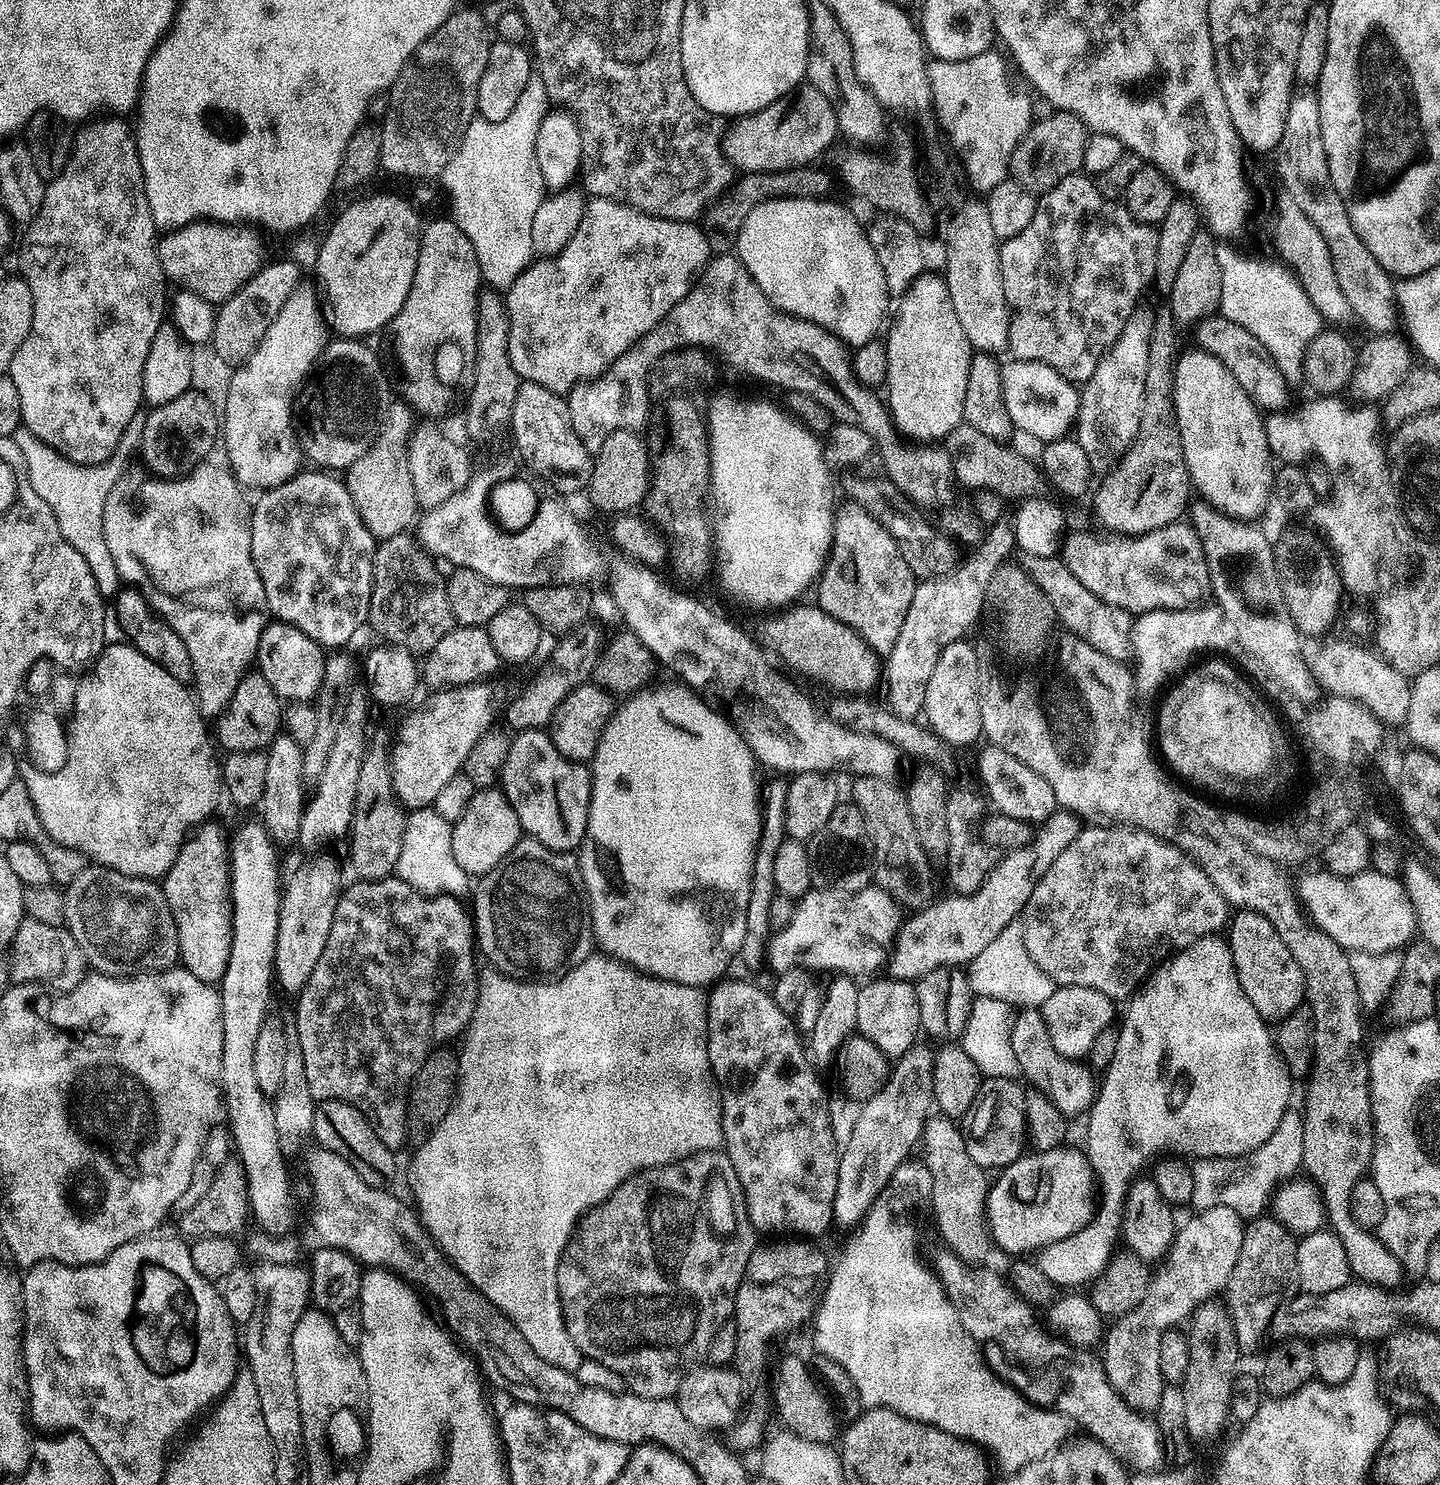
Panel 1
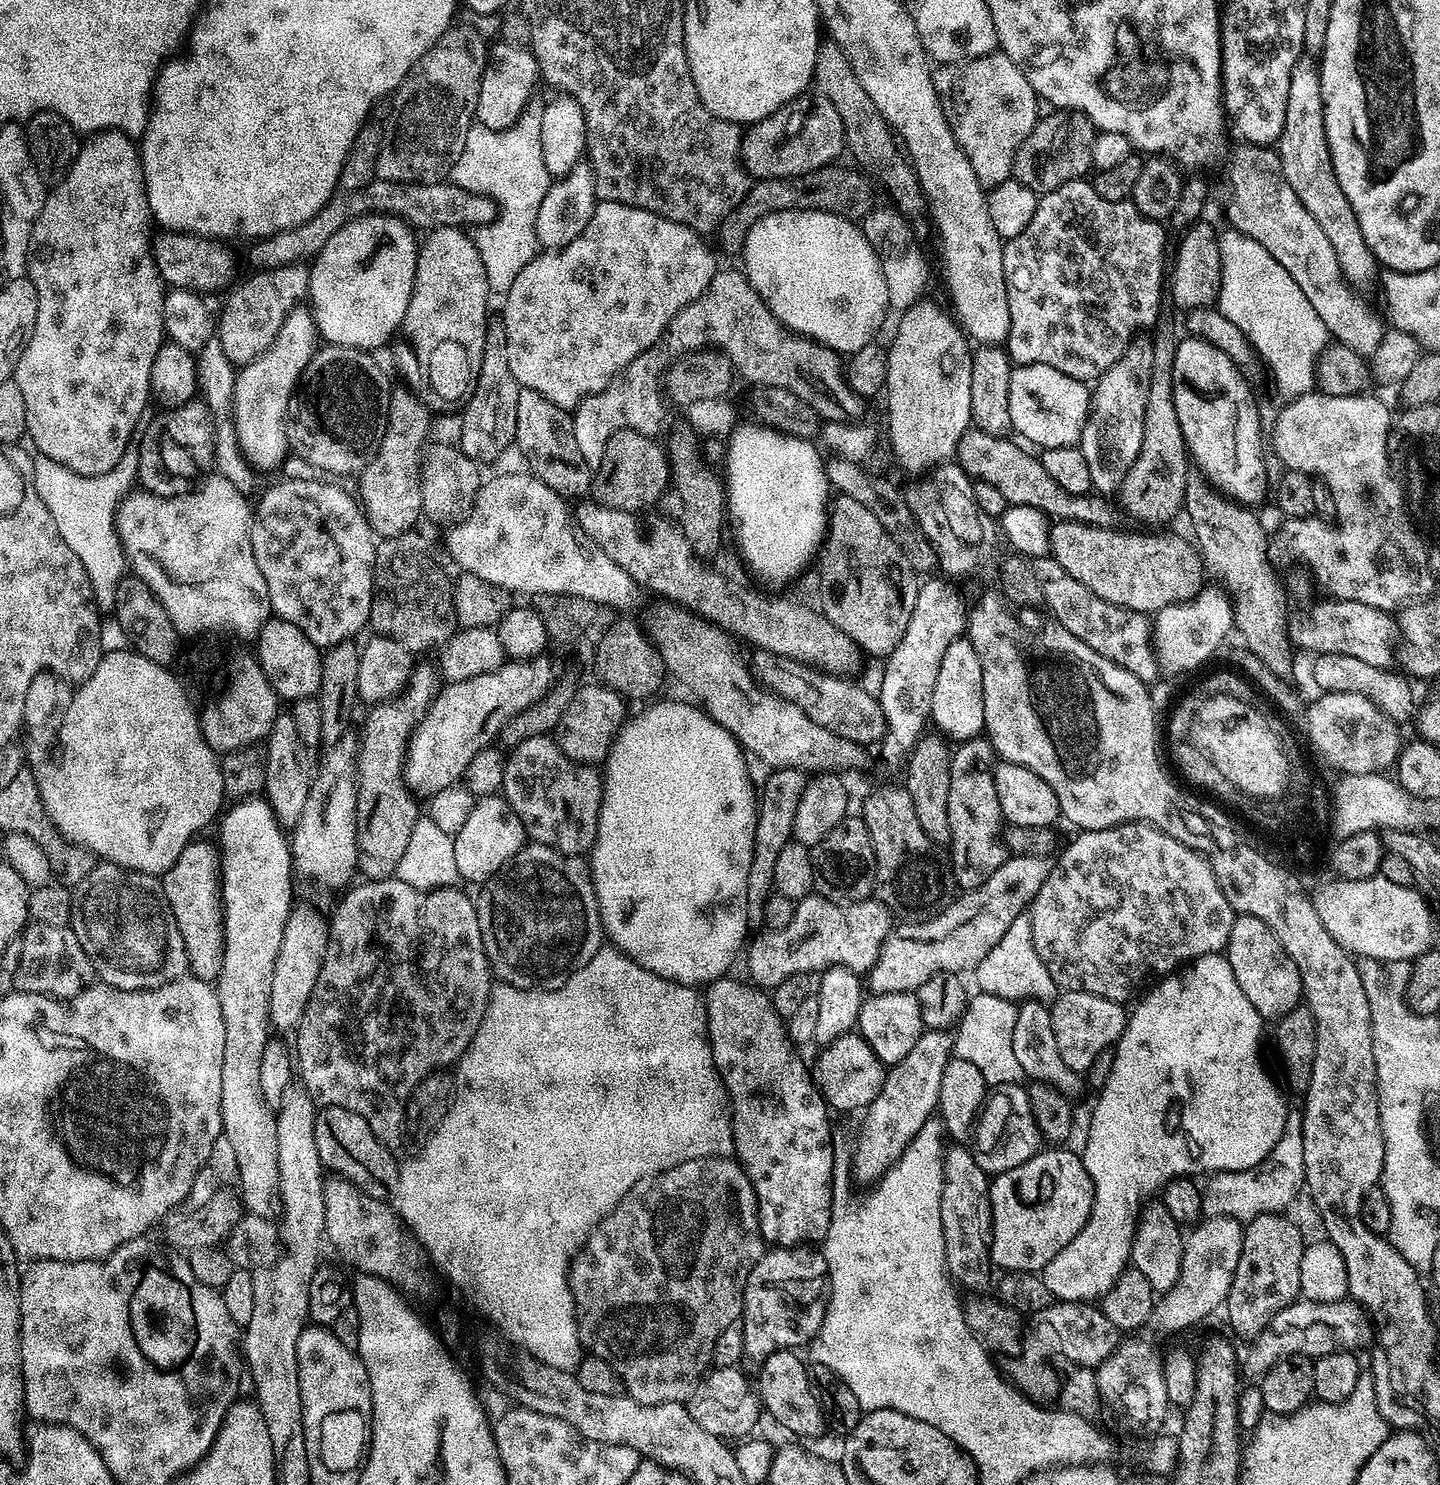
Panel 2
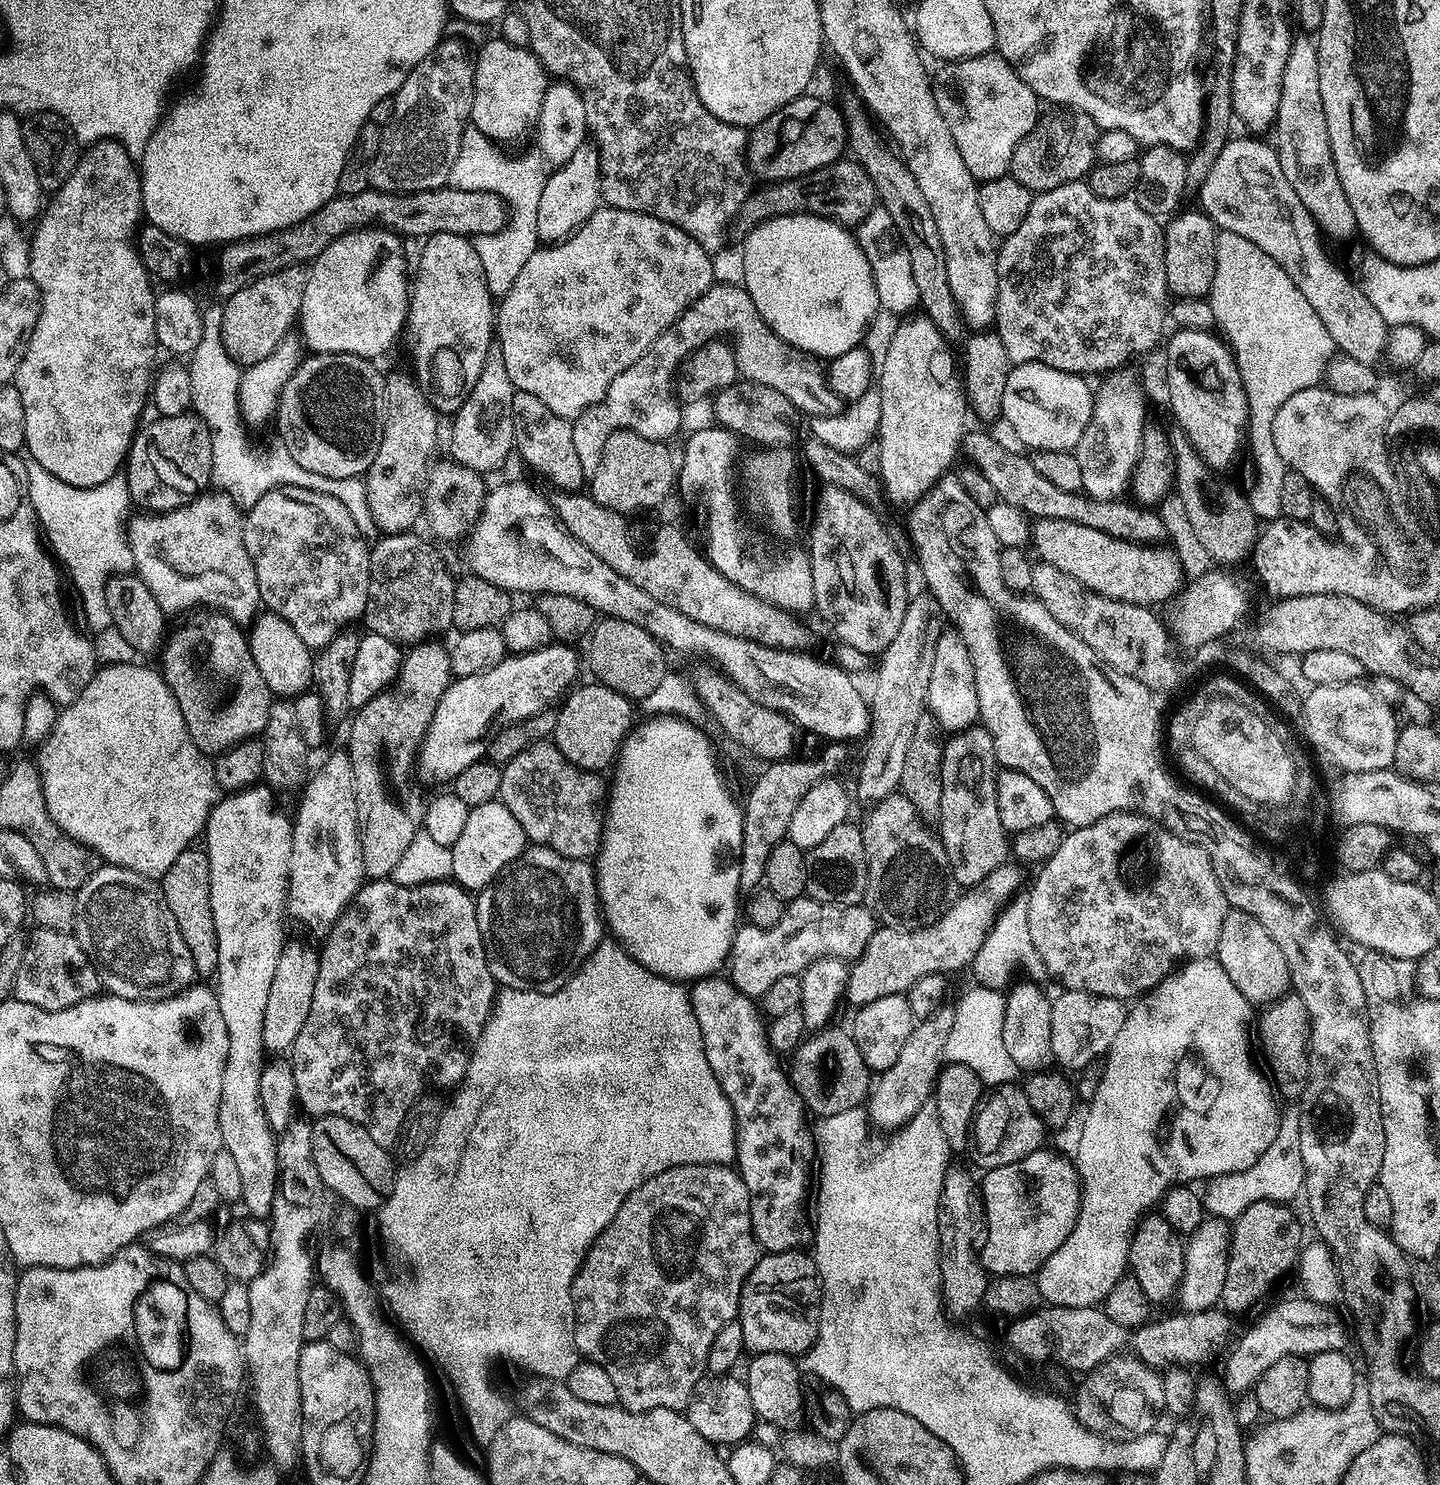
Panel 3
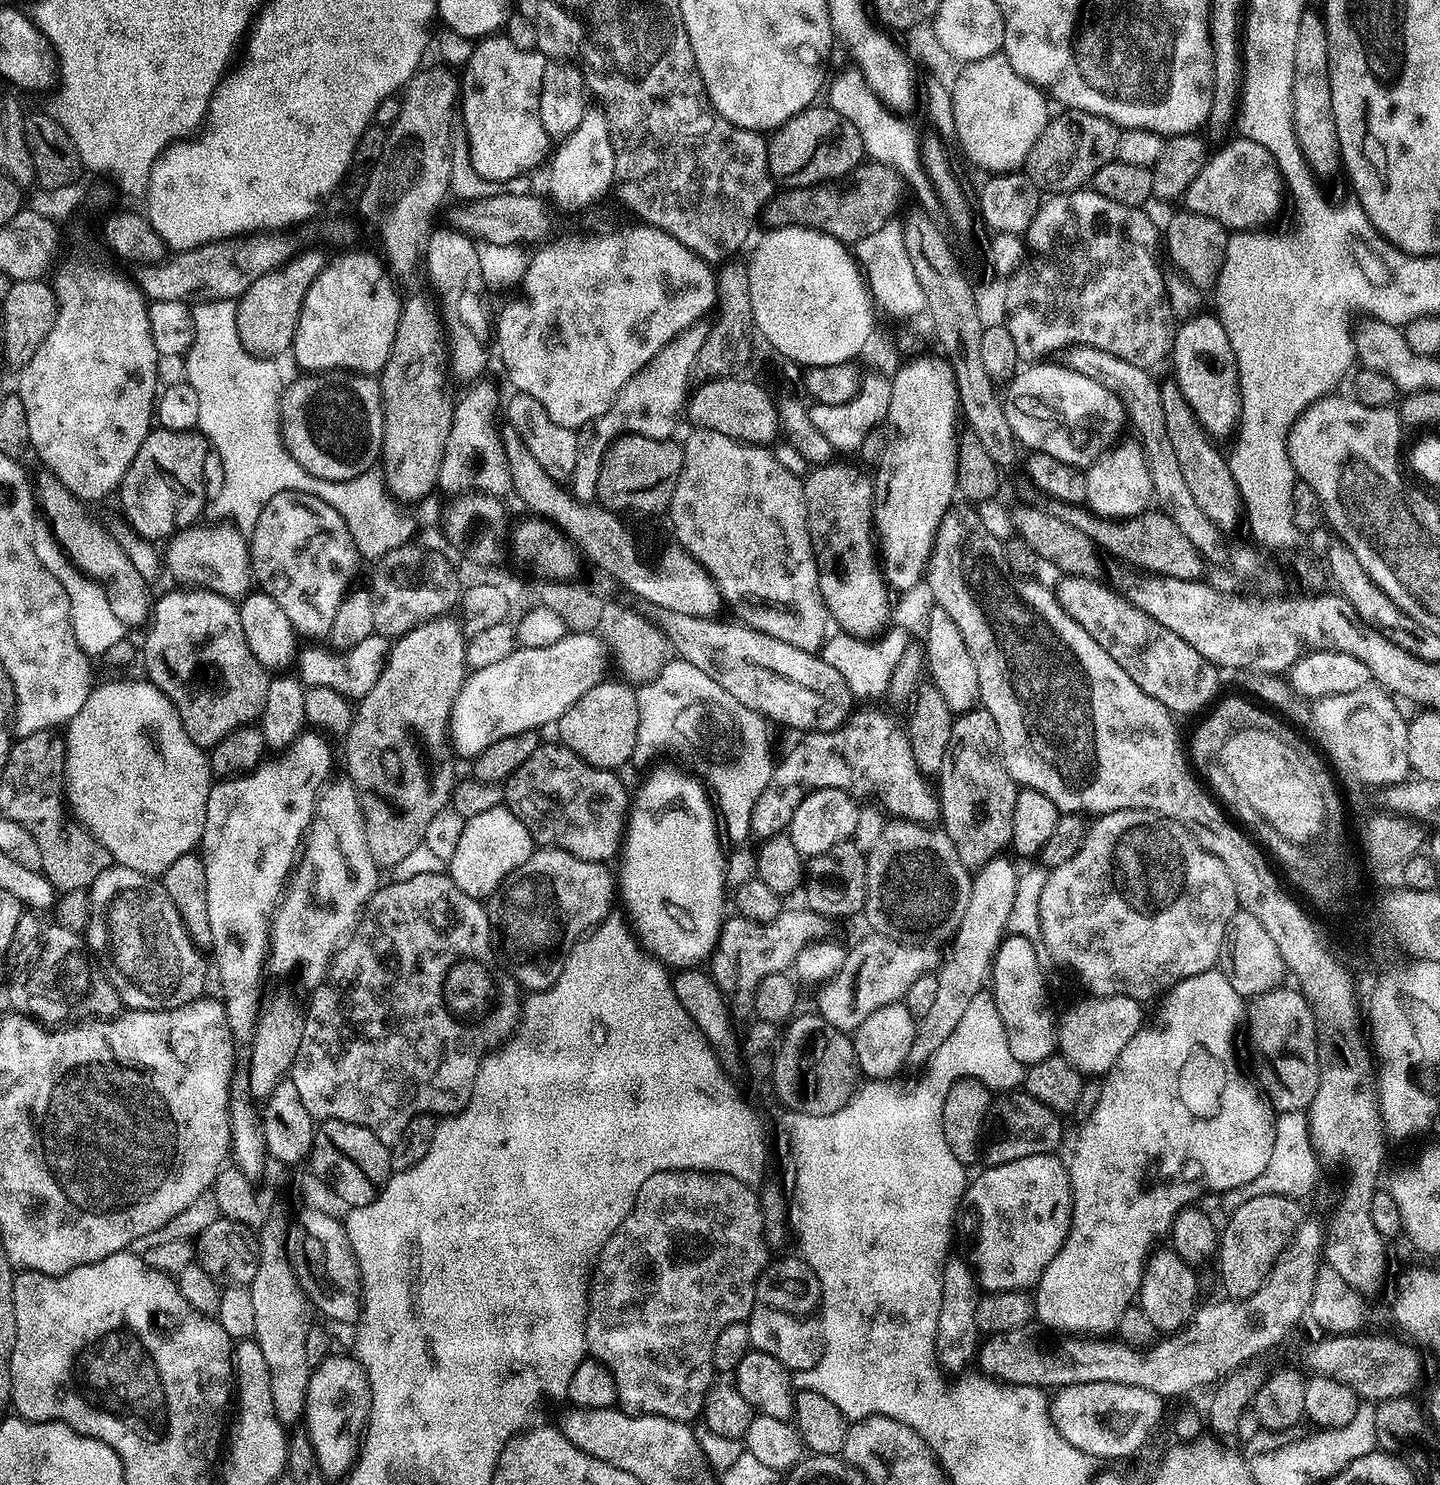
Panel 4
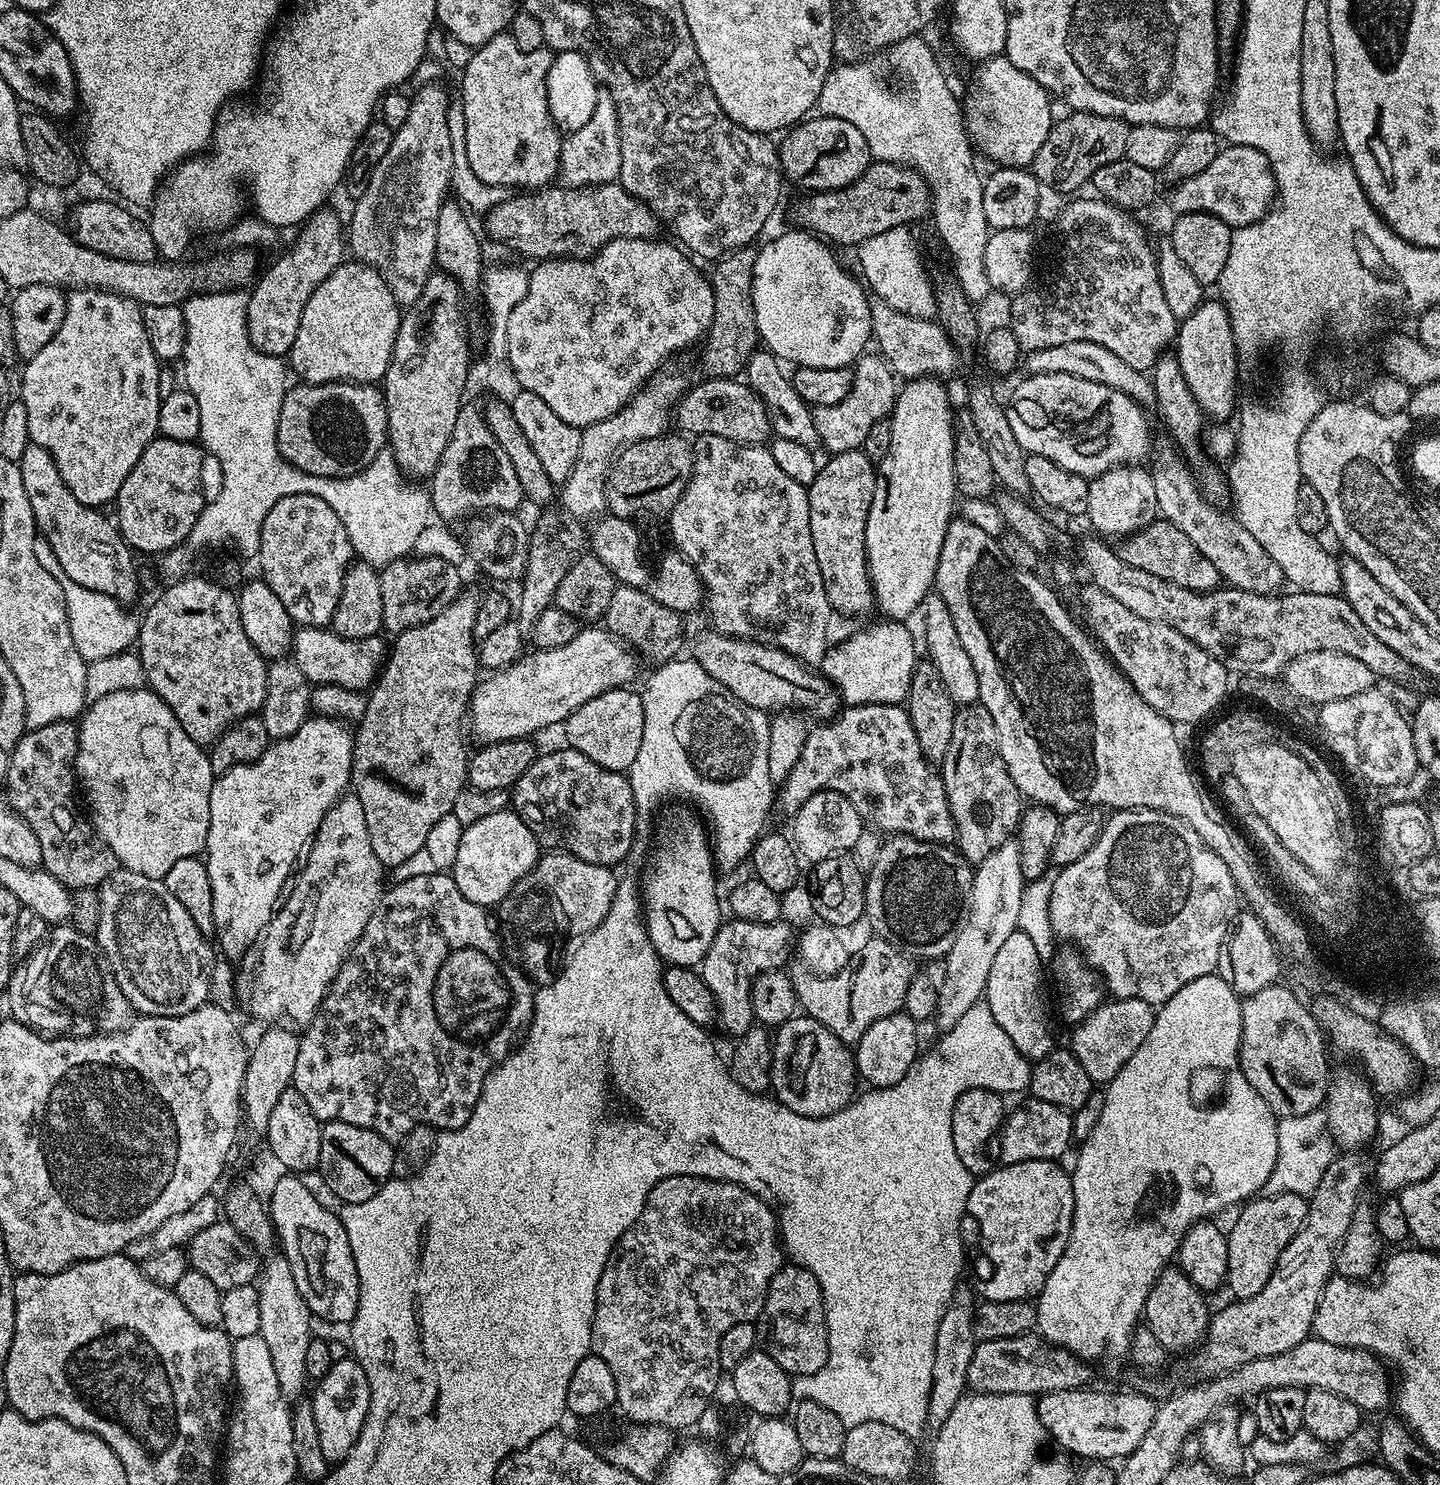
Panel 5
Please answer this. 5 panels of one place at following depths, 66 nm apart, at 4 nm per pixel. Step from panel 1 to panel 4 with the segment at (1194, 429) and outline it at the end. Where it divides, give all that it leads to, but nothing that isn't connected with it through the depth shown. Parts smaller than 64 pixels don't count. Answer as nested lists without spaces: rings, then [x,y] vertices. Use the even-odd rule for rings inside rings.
[[[1201,314],[1183,321],[1176,328],[1176,336],[1172,340],[1171,364],[1171,375],[1182,390],[1186,402],[1192,407],[1198,422],[1204,427],[1204,431],[1212,438],[1228,435],[1231,437],[1240,423],[1240,371],[1236,365],[1236,355],[1230,346],[1230,338],[1226,338],[1226,330],[1220,319],[1212,314]]]

